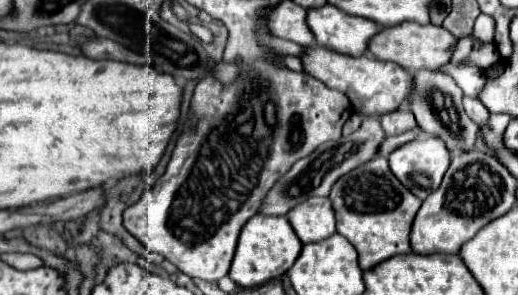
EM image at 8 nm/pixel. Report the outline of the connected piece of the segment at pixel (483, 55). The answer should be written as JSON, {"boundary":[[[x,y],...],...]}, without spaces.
{"boundary":[[[492,43],[474,49],[474,51],[470,53],[470,57],[468,57],[468,63],[474,63],[474,65],[478,65],[478,67],[482,67],[482,69],[488,69],[488,65],[492,65],[492,63],[496,63],[496,61],[500,61],[500,57],[498,57],[498,51],[494,49]]]}

